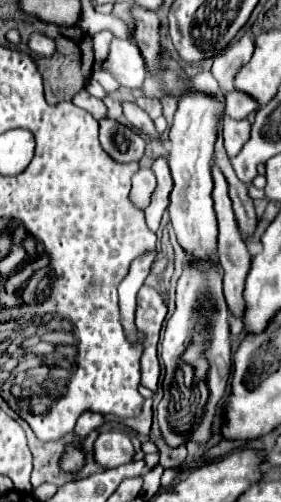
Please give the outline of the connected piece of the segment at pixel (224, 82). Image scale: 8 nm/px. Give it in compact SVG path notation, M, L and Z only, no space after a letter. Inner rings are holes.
M245 31L241 39L227 45L227 49L223 49L223 53L215 57L211 71L219 81L219 87L223 93L233 89L235 75L251 59L251 55L253 55L253 33Z

